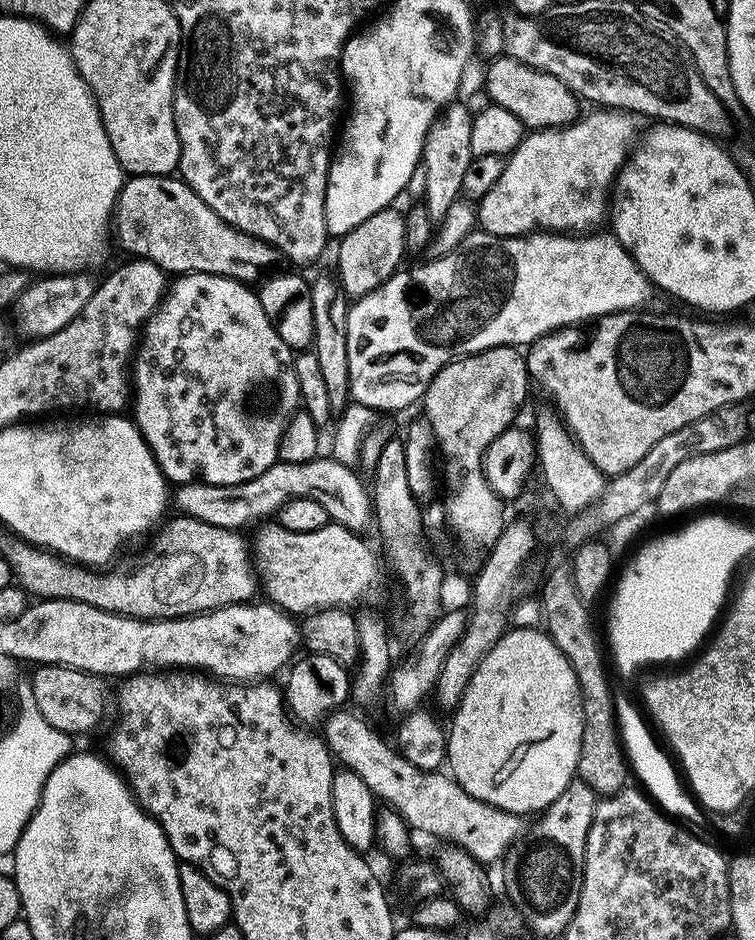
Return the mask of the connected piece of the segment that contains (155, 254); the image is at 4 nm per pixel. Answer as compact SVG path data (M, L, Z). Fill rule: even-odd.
M131 175L125 179L116 199L114 230L123 248L152 260L166 274L210 272L244 280L246 237L232 228L194 190L173 175Z

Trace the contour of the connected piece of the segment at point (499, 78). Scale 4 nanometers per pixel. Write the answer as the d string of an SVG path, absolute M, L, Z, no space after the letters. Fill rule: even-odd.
M497 56L491 61L488 73L484 76L484 88L488 91L491 103L510 110L523 122L525 129L563 128L572 124L581 115L578 97L558 78L548 72L541 72L539 68L531 68L526 62L509 56Z

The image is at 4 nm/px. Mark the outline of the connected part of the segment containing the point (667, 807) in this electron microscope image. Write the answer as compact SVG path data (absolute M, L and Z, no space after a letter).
M621 699L616 705L616 718L626 753L626 759L631 771L634 773L635 779L637 776L637 778L641 780L639 783L642 785L643 791L647 793L665 813L671 814L676 818L685 816L688 820L698 819L700 812L702 813L701 805L686 791L677 769L674 767L674 764L674 769L672 769L672 764L668 761L669 753L667 751L664 753L663 750L656 745L656 740L652 737L653 729L651 727L648 729L647 726L644 725L644 720L640 717L639 710L636 709L630 701L623 701Z

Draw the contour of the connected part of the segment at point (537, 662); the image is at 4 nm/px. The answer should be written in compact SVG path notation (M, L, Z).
M516 626L504 633L474 670L452 717L452 728L450 724L447 729L450 775L467 794L492 807L521 814L543 813L577 775L584 729L580 683L562 650L539 627Z

